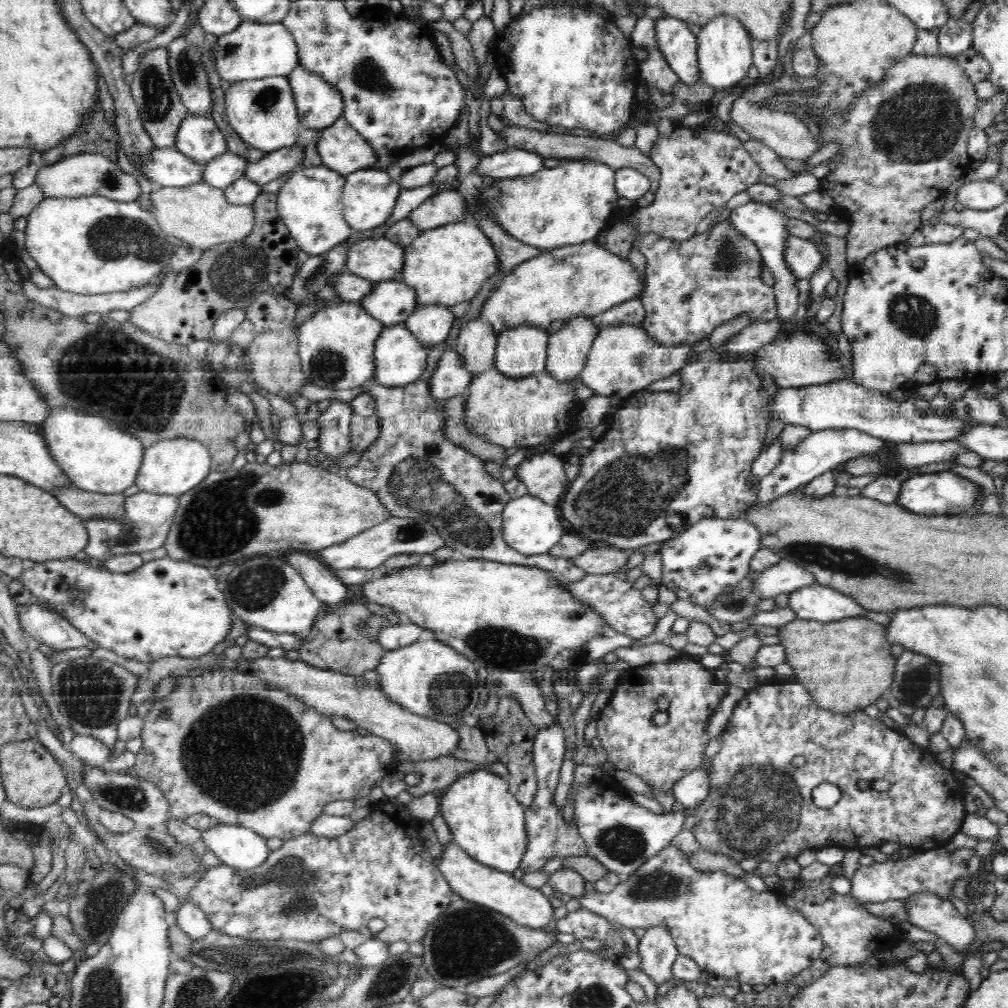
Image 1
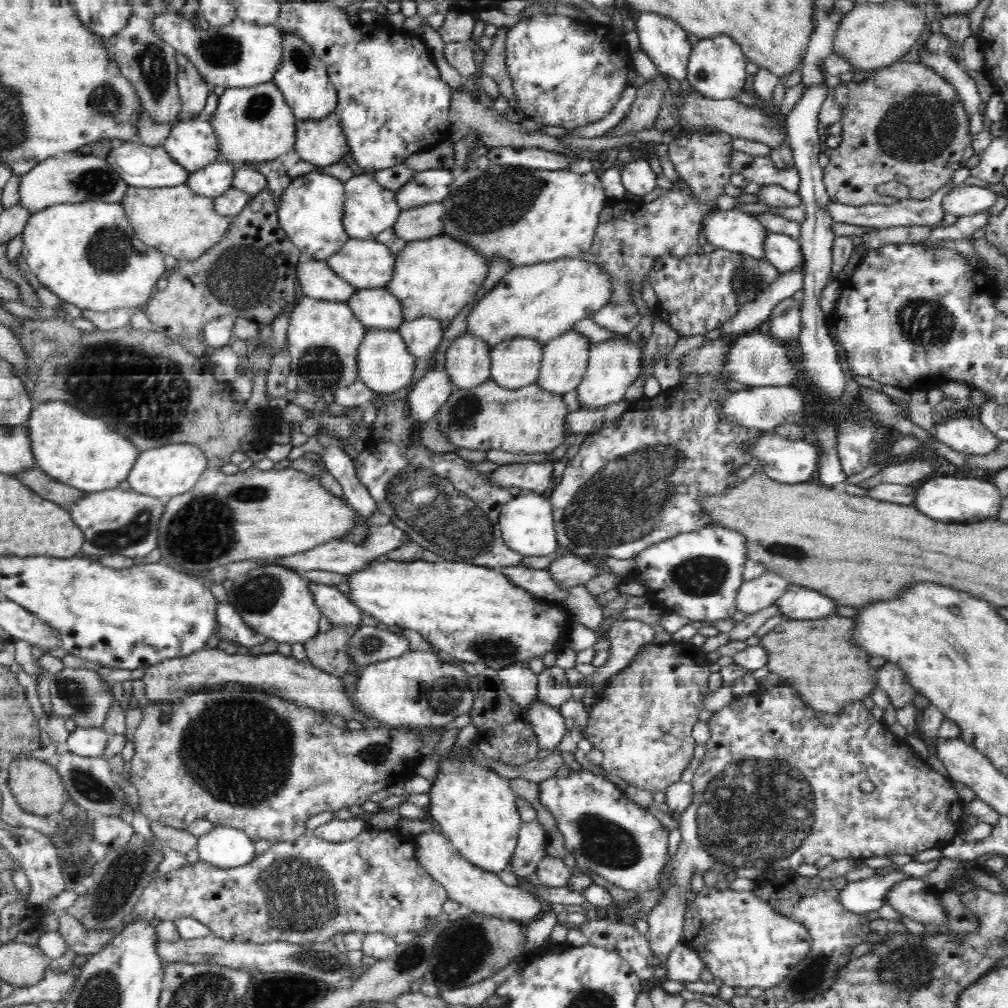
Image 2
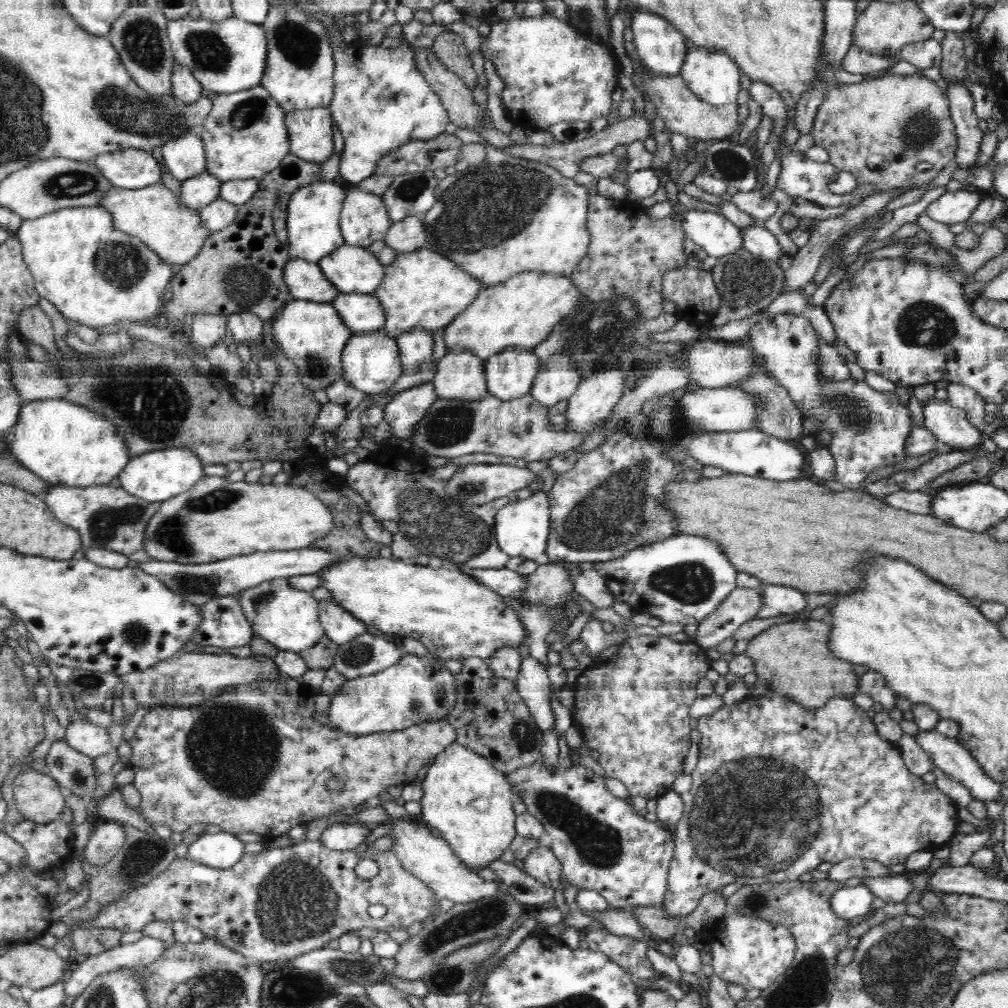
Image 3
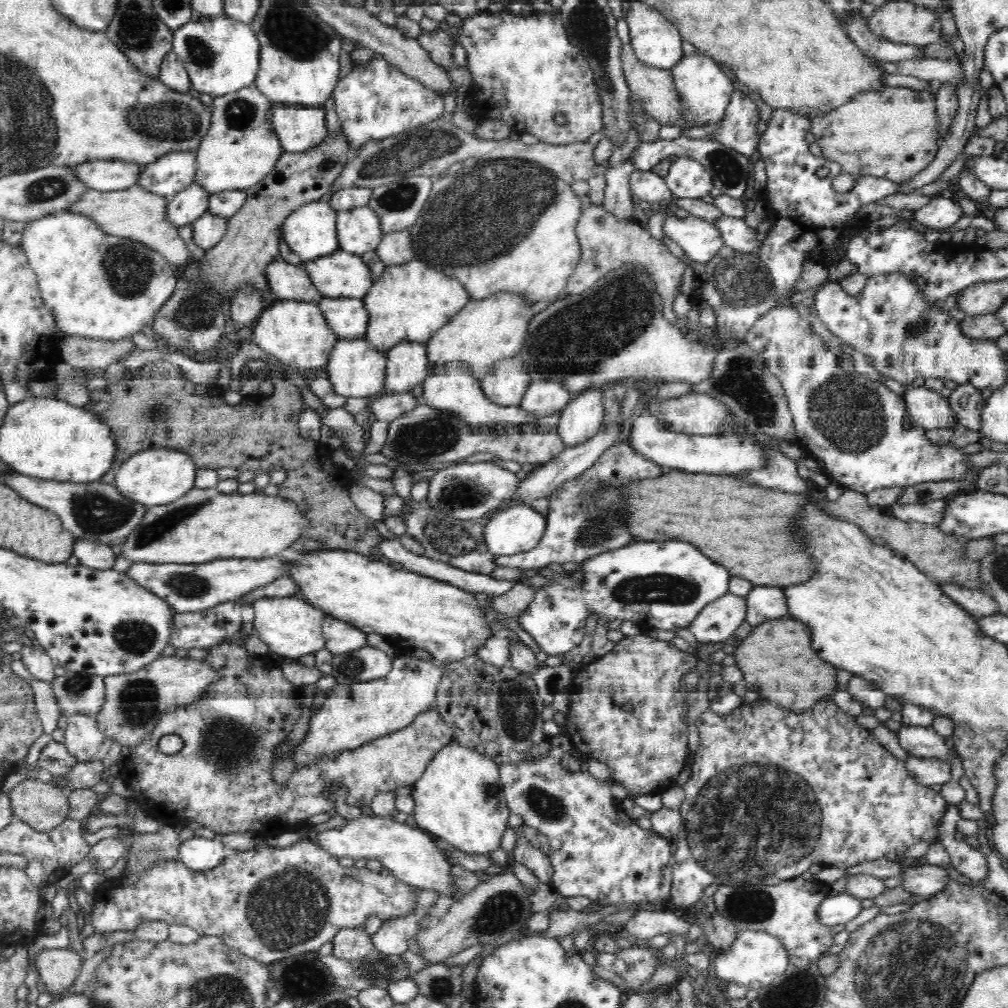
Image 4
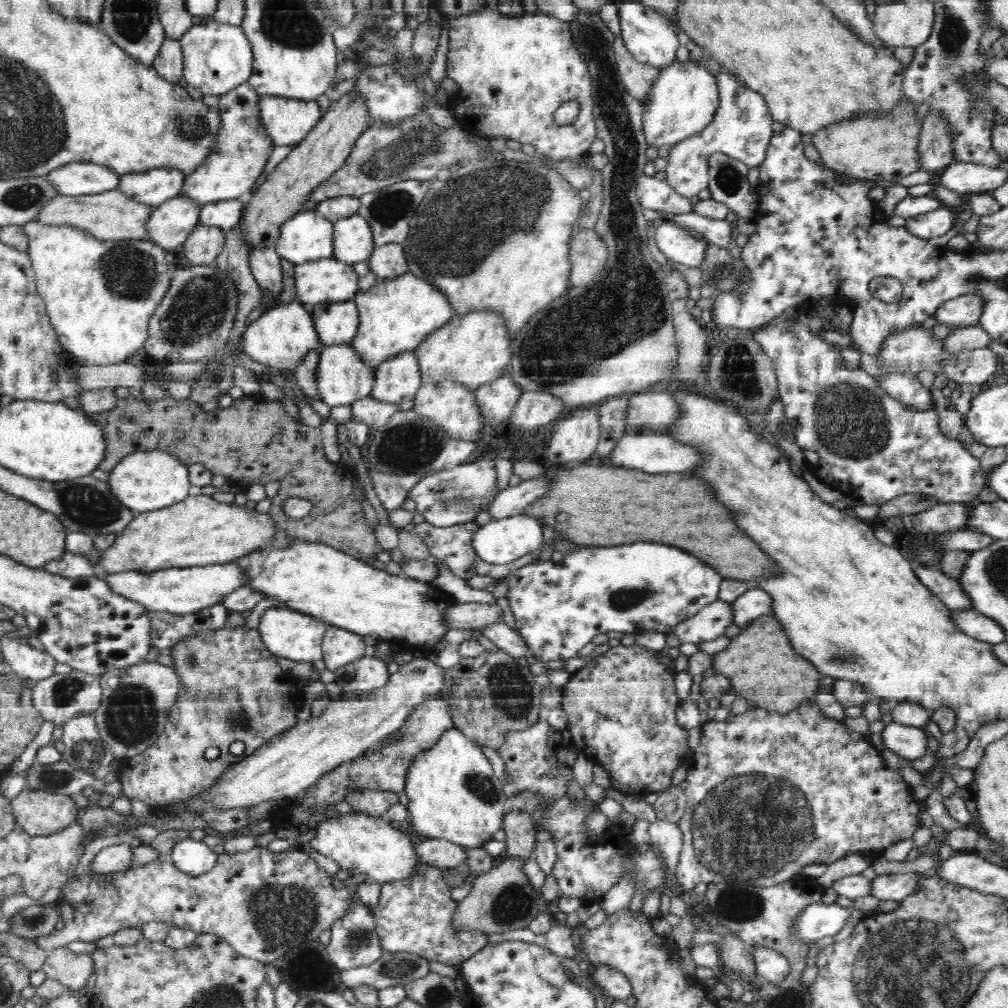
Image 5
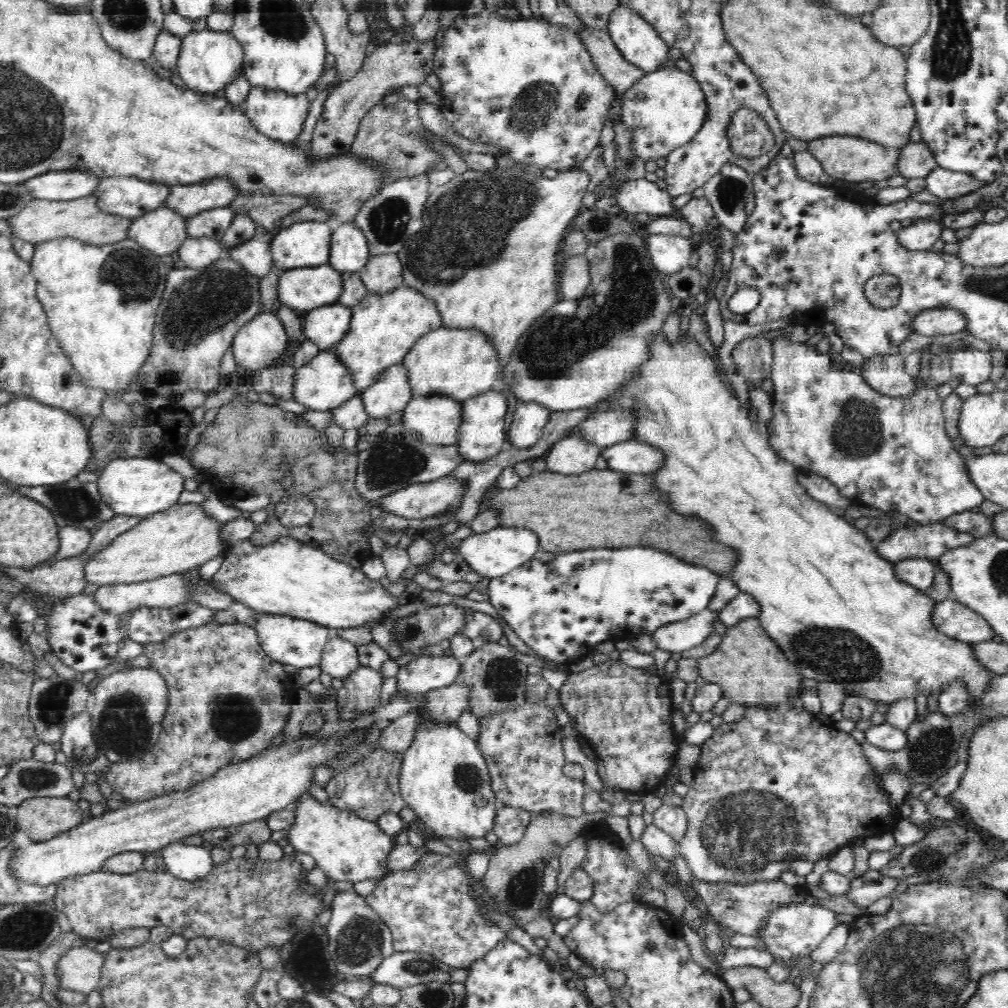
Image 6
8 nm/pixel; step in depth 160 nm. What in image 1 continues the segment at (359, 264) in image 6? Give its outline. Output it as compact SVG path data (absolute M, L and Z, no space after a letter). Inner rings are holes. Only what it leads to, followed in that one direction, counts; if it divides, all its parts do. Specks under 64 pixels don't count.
M360 169L345 175L345 183L340 203L347 223L355 232L367 232L382 227L392 216L401 188L394 179L394 173L382 169Z

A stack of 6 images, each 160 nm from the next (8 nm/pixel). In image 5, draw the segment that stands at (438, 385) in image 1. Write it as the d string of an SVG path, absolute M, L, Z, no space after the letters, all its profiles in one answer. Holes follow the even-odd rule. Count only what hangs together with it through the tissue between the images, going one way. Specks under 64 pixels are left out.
M371 395L349 405L351 420L367 424L370 428L382 426L399 408L399 404L382 402Z

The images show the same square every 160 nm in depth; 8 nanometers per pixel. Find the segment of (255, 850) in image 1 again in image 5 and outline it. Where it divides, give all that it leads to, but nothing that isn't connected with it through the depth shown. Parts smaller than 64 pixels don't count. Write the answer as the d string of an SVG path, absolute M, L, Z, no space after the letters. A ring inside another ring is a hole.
M186 837L174 846L169 860L182 872L198 876L210 872L217 862L218 855L203 840L198 841Z

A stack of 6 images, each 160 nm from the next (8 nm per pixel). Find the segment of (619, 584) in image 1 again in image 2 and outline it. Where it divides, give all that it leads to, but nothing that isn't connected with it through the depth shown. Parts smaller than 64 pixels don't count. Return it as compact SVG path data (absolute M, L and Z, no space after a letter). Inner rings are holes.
M520 564L501 567L499 571L506 573L512 584L519 585L520 588L552 602L562 602L570 592L570 589L566 590L556 584L547 569L529 568ZM622 619L611 626L608 633L609 656L603 666L596 667L592 675L592 688L598 694L609 678L618 674L634 660L638 649L654 640L654 629L638 619Z

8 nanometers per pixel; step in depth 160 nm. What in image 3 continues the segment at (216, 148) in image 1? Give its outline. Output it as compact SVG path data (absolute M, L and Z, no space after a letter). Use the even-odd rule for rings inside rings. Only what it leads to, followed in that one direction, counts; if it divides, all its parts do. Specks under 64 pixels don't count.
M198 131L184 132L182 136L168 140L162 147L164 166L178 182L205 172L207 167L203 140Z

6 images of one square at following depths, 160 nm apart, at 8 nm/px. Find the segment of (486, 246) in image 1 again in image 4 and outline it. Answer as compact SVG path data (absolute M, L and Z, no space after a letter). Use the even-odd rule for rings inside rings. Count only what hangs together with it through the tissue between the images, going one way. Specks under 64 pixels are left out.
M420 259L393 265L372 283L362 299L369 323L363 338L372 348L388 352L392 346L404 341L426 343L439 328L450 322L470 301L468 290L456 278L442 274L440 270Z

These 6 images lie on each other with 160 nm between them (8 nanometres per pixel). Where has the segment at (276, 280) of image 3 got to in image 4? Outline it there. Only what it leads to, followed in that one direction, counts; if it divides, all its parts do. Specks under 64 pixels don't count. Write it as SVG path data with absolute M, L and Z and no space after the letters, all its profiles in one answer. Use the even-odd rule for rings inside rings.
M342 130L334 136L328 133L318 148L312 147L311 150L299 153L284 152L272 172L246 190L246 202L227 220L225 236L206 252L206 264L200 266L200 278L206 284L218 288L218 292L224 294L228 300L232 298L232 294L248 287L257 288L261 292L265 307L270 307L275 298L270 284L267 284L267 268L280 258L283 222L296 208L308 204L309 201L319 200L329 191L348 162L346 154L348 139L344 138Z

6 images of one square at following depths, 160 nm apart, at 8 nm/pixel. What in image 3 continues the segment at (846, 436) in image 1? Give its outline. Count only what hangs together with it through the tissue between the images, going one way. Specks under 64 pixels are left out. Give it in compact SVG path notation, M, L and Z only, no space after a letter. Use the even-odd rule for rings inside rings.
M756 428L732 432L711 432L707 435L688 435L686 448L703 466L717 466L726 472L760 476L775 481L791 481L806 468L806 456L800 448L786 440L770 436Z

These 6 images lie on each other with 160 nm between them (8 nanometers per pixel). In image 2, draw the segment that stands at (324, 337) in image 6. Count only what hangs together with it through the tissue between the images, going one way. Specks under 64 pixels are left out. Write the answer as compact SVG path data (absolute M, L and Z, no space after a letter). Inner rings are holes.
M385 287L357 289L345 302L368 329L398 330L404 322L402 303Z

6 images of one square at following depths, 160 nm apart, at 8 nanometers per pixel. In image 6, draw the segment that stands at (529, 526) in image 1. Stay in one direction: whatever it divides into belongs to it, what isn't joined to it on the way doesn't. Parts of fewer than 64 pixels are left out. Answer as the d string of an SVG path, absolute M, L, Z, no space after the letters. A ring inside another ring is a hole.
M501 525L489 529L488 532L468 535L458 544L458 551L458 558L464 559L474 572L490 581L492 578L512 572L512 569L518 568L524 562L532 559L534 554L538 552L538 538L530 530L508 528L507 525Z

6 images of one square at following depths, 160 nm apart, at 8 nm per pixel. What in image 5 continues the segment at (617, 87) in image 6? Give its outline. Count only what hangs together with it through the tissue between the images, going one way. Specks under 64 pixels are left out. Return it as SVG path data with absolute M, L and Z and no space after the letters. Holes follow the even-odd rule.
M616 36L613 42L615 52L615 67L620 73L622 84L626 87L628 94L637 98L640 102L647 102L654 80L658 78L661 69L644 64L635 59L626 48L621 36Z

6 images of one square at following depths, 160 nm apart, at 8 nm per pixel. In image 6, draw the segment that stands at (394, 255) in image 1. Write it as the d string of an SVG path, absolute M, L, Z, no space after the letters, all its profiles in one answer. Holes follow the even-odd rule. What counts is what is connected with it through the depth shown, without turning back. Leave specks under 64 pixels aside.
M330 264L285 271L278 281L278 305L296 312L338 303L342 294L342 274Z

